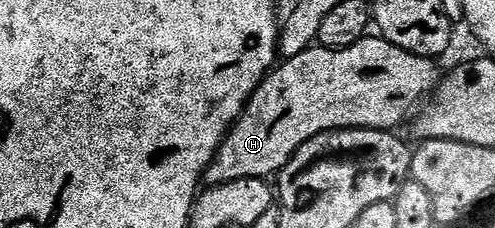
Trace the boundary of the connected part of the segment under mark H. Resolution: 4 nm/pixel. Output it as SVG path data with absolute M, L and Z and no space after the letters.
M382 35L365 36L344 49L312 47L301 51L301 55L286 58L272 68L255 88L254 95L247 100L243 113L227 132L227 137L207 168L206 184L224 185L250 177L274 178L306 141L334 129L398 130L398 125L403 120L406 122L434 90L437 84L435 65L432 58L413 55L389 43Z

